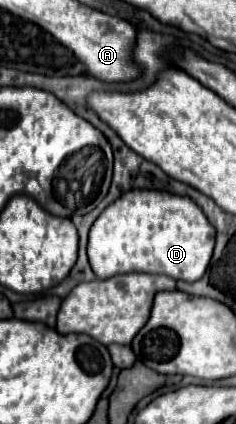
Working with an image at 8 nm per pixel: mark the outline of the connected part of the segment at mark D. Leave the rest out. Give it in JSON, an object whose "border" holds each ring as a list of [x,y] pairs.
{"border":[[[131,189],[97,217],[89,231],[87,255],[99,279],[119,273],[157,273],[197,281],[211,261],[213,245],[215,227],[193,199],[159,189]]]}

